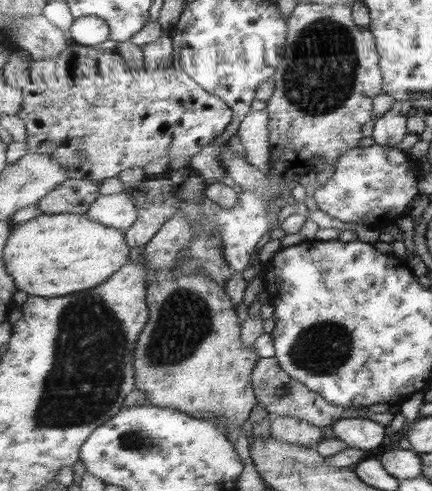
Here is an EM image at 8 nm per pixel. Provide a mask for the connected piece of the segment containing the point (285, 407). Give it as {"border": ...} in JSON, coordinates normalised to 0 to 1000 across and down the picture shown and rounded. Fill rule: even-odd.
{"border":[[[634,725],[632,729],[602,729],[595,737],[595,745],[586,754],[586,784],[593,790],[593,807],[597,813],[597,825],[609,827],[625,843],[634,847],[660,845],[660,849],[688,849],[701,857],[715,859],[729,870],[757,870],[757,866],[775,866],[780,855],[789,849],[799,849],[799,841],[808,833],[833,833],[815,829],[780,827],[780,823],[762,821],[762,815],[752,813],[738,798],[720,794],[704,780],[678,772],[657,749],[648,745],[646,733]]]}

